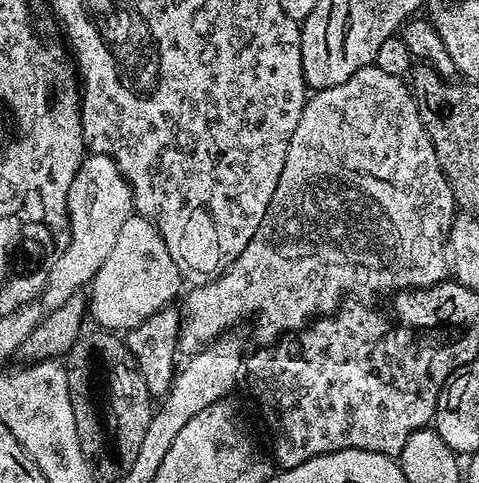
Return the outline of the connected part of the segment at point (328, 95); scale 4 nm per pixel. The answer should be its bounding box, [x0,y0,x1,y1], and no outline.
[179,67,457,354]

